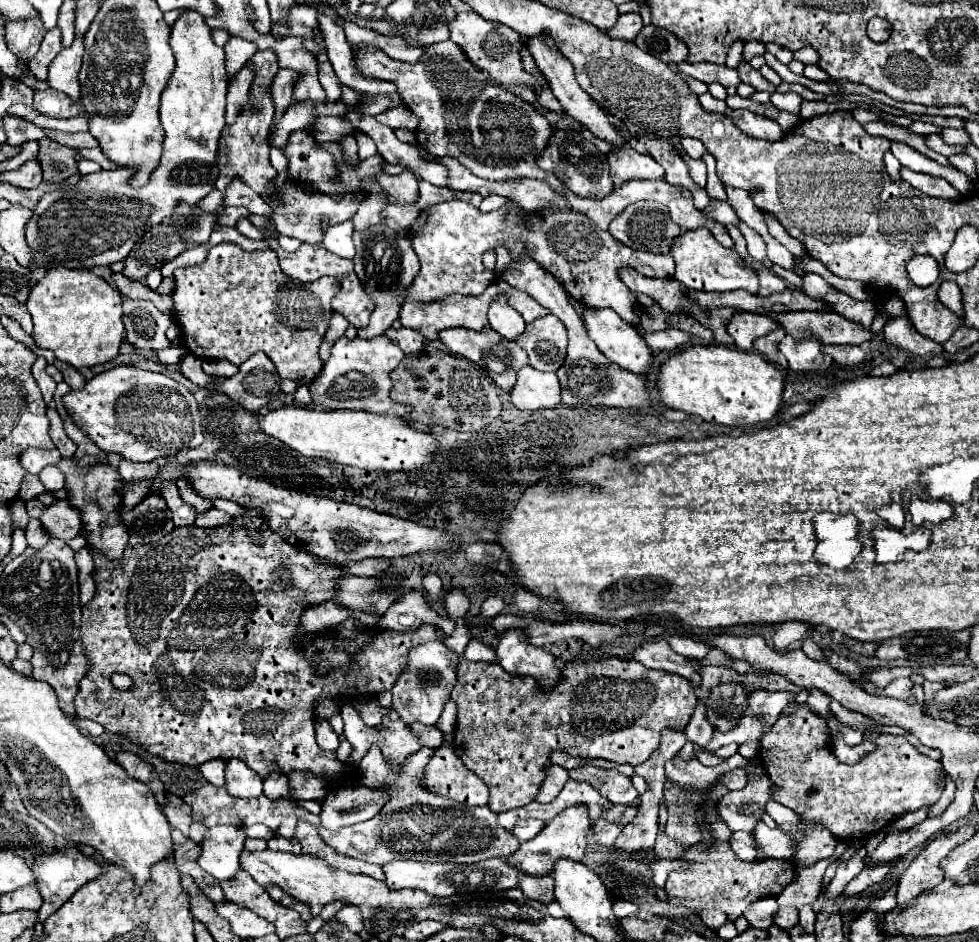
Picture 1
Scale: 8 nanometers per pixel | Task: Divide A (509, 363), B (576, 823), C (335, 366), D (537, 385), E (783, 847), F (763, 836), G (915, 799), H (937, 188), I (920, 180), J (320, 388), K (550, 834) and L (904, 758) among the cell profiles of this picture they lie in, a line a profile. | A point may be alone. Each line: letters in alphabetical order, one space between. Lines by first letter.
A
B K
C J
D
E F
G L
H I

